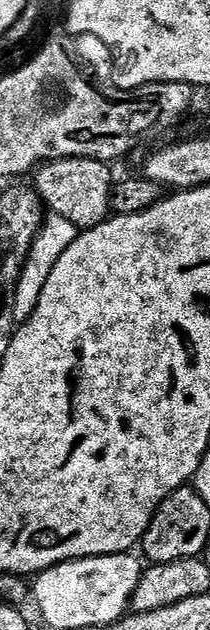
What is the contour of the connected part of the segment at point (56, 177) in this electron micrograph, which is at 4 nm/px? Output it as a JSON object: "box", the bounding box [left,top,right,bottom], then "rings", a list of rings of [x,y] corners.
{"box":[33,158,115,230],"rings":[[[73,158],[46,161],[35,172],[33,182],[42,203],[52,213],[63,216],[84,230],[99,225],[111,212],[111,194],[115,184],[112,168],[106,161],[97,159]]]}

